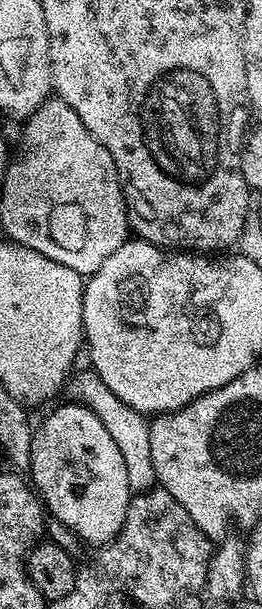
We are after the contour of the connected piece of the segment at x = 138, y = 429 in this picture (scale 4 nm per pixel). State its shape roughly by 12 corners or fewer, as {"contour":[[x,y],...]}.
{"contour":[[95,369],[77,396],[114,437],[132,492],[156,483],[149,420],[110,393]]}

